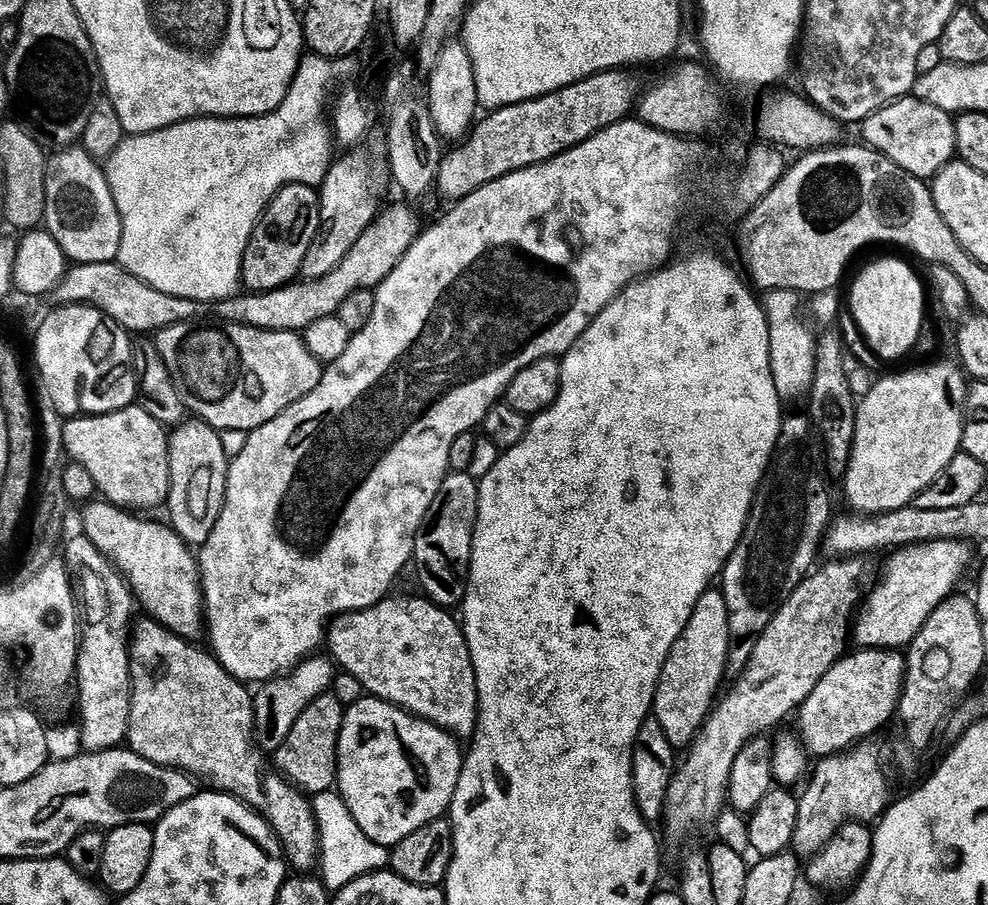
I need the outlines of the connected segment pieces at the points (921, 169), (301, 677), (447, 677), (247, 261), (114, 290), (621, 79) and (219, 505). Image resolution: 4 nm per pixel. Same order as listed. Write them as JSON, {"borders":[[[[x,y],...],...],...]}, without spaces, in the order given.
{"borders":[[[[909,94],[867,116],[862,122],[863,143],[902,166],[902,170],[928,182],[957,155],[956,122],[939,103],[931,104],[928,100],[915,100],[914,97]]],[[[320,654],[313,655],[300,664],[299,667],[287,673],[283,678],[267,681],[261,687],[264,689],[260,693],[258,691],[255,693],[256,731],[259,743],[265,749],[272,747],[272,749],[275,749],[283,744],[290,733],[292,733],[292,727],[295,726],[297,720],[327,693],[324,691],[331,686],[337,669],[334,667],[332,660],[331,662],[323,660],[322,657],[323,655]]],[[[424,599],[417,604],[388,602],[363,614],[343,617],[336,636],[336,660],[368,691],[365,693],[369,697],[402,706],[412,704],[412,708],[421,708],[435,718],[436,700],[440,704],[477,700],[476,671],[457,617],[455,620],[448,613],[451,611]]],[[[291,184],[273,198],[244,255],[243,283],[253,293],[272,292],[293,283],[320,235],[320,193],[311,184]]],[[[119,263],[77,264],[69,267],[58,289],[59,303],[86,304],[104,312],[121,329],[129,333],[156,332],[159,328],[168,328],[171,324],[180,324],[188,316],[189,301],[179,300],[176,296],[162,294],[134,274],[130,274]]],[[[631,71],[599,72],[597,76],[586,78],[569,88],[540,96],[537,100],[523,100],[521,104],[511,104],[489,111],[485,115],[488,117],[484,121],[481,119],[473,127],[467,139],[459,146],[453,147],[456,149],[444,161],[439,161],[438,191],[440,190],[444,196],[449,196],[452,202],[465,200],[484,184],[494,182],[511,172],[553,160],[558,154],[586,142],[594,134],[629,119],[638,104],[638,91],[636,92],[635,78],[628,72]]],[[[191,419],[171,429],[168,437],[168,473],[172,485],[168,487],[166,509],[172,515],[170,527],[185,544],[202,546],[210,538],[224,509],[230,452],[224,449],[225,437],[217,429],[205,420]]]]}

